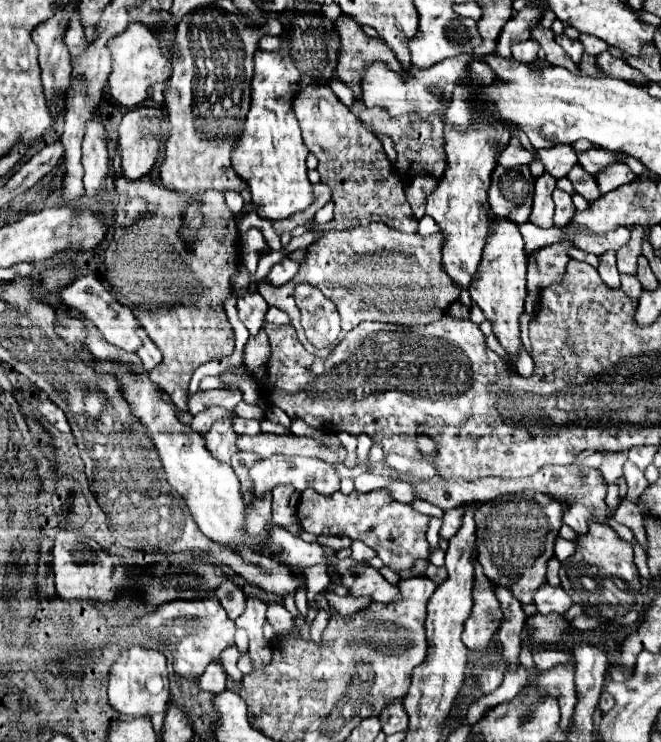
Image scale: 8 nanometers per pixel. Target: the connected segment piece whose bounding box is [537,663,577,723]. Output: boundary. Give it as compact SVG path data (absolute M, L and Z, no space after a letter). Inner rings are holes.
M569 663L567 665L557 665L549 671L543 671L541 677L537 679L539 687L543 687L543 693L555 695L559 699L563 723L571 723L573 709L575 709L575 703L577 703L573 671L575 671L575 667L569 665Z

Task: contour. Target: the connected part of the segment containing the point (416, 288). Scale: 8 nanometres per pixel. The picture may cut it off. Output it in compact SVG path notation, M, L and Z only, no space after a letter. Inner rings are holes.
M371 223L371 225L367 225L367 227L353 227L353 229L345 229L345 231L327 231L325 235L321 235L321 237L309 247L307 259L301 263L301 265L305 265L305 273L303 273L303 281L301 282L312 284L322 291L322 279L355 279L353 273L357 273L357 279L373 279L373 283L367 283L367 285L373 285L373 293L369 293L369 295L365 295L365 289L359 289L359 287L337 287L337 289L331 289L331 291L333 291L333 293L331 293L331 299L333 299L333 303L337 305L339 315L341 315L341 333L346 334L357 327L357 325L361 323L361 319L363 319L363 321L399 323L399 325L407 325L407 327L411 327L411 325L427 325L427 323L437 321L437 319L443 315L443 311L447 311L447 307L449 307L453 301L457 301L459 295L461 295L459 285L455 285L455 281L453 281L451 277L447 277L447 271L443 269L443 261L441 261L443 243L445 243L445 239L443 239L443 233L441 233L441 231L439 231L439 233L433 233L433 235L427 235L427 237L421 237L419 233L401 233L401 231L397 231L397 229L387 227L385 223ZM387 279L395 279L395 285L389 285Z

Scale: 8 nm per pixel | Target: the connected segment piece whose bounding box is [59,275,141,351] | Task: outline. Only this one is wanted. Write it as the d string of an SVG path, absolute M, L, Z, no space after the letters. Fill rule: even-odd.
M93 275L79 277L79 279L75 279L75 283L67 285L61 291L59 299L61 299L61 305L81 313L87 321L91 321L111 345L125 349L125 351L137 351L141 339L135 335L135 327L139 327L139 321L129 307L125 307L123 303L119 303L115 299L113 289L109 289L109 285L105 281L101 281L99 277L93 277Z

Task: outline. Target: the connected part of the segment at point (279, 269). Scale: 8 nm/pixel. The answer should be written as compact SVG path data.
M285 257L277 265L273 265L273 269L267 275L267 281L275 283L275 285L283 285L283 283L291 281L297 275L297 271L299 271L299 261L291 259L291 257Z

